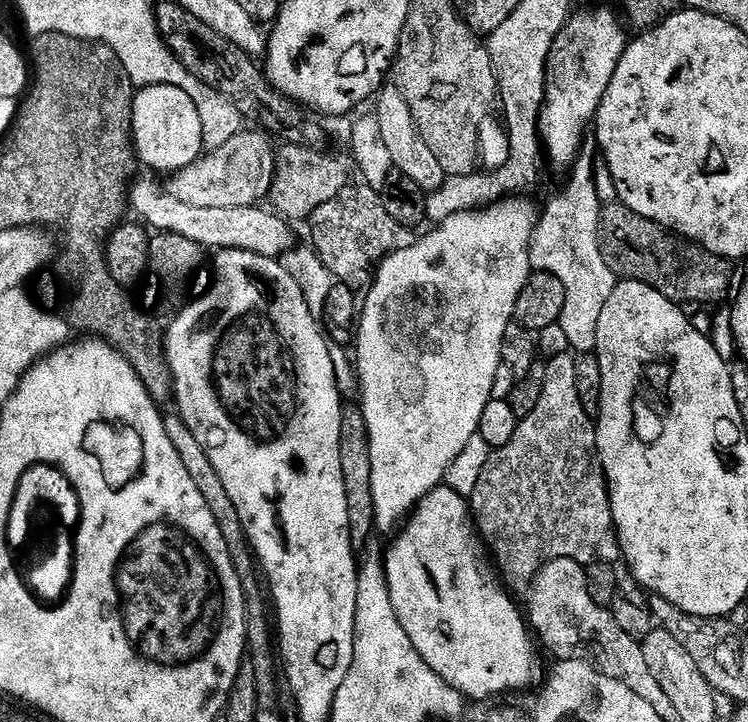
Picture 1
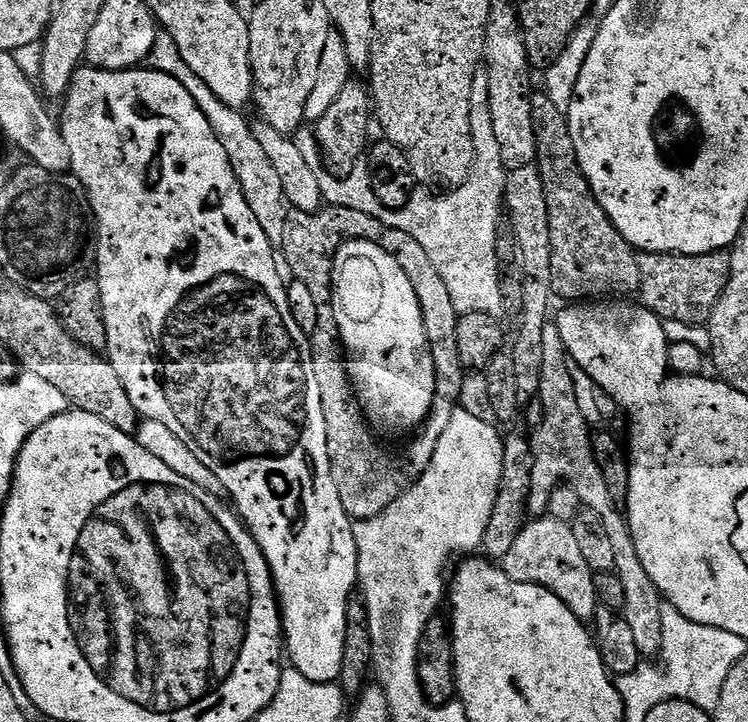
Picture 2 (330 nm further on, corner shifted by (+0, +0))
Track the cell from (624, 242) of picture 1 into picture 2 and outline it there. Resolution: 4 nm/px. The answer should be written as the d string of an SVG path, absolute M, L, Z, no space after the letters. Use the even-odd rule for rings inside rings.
M640 252L639 299L661 320L707 325L718 298L730 278L728 252L711 252L701 256L677 256L666 252Z

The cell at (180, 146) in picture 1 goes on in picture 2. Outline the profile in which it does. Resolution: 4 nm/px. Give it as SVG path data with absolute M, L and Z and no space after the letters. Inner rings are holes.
M80 66L76 73L73 74L73 80L70 82L67 95L63 97L62 104L64 104L64 113L59 113L58 123L62 138L66 138L66 147L70 150L70 158L72 159L70 172L71 175L82 182L82 186L88 191L88 197L92 203L92 214L95 216L98 225L98 279L100 281L100 293L104 302L104 320L108 323L108 347L106 352L110 357L114 370L118 372L121 382L124 383L125 390L129 395L130 402L133 403L135 411L143 419L162 422L162 426L170 426L170 430L174 430L174 434L178 434L178 438L182 438L182 442L186 442L186 446L190 446L190 450L194 450L194 454L198 454L198 458L202 458L202 462L206 462L206 466L210 466L210 470L214 470L214 474L218 474L218 482L222 482L224 492L227 495L232 495L233 501L231 500L231 503L234 505L235 511L240 519L248 525L252 537L258 542L272 570L272 579L276 585L276 594L284 622L286 656L290 661L291 667L297 668L302 675L310 678L310 682L330 684L339 681L342 674L342 660L346 654L348 606L353 599L352 588L354 592L358 584L358 546L356 545L354 530L352 529L353 517L348 517L348 512L344 509L347 508L346 501L338 494L338 486L334 482L334 474L332 473L332 463L328 453L328 435L326 434L326 414L322 414L322 386L318 386L316 356L312 352L313 341L311 339L308 340L303 326L296 321L296 316L292 313L292 300L288 297L288 288L284 285L284 276L280 273L279 266L276 265L277 249L274 247L272 239L266 234L266 230L262 230L262 226L258 222L258 218L242 190L240 179L236 177L236 169L232 167L223 142L220 141L216 131L212 129L212 124L200 108L199 102L193 98L190 90L186 90L186 86L182 86L182 82L178 82L178 78L174 78L165 72L155 71L148 66L127 68L124 71Z

